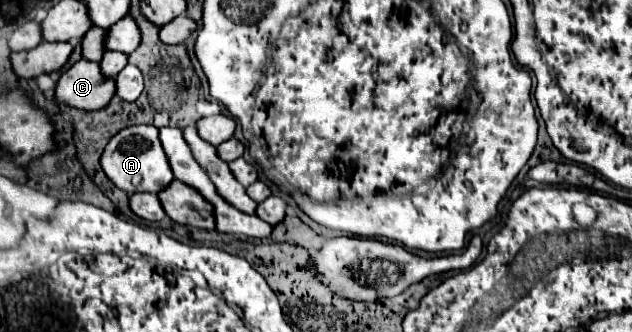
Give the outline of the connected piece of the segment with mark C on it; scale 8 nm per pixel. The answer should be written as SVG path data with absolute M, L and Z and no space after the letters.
M79 60L55 84L55 102L79 110L99 110L115 94L115 80L103 78L97 62Z

